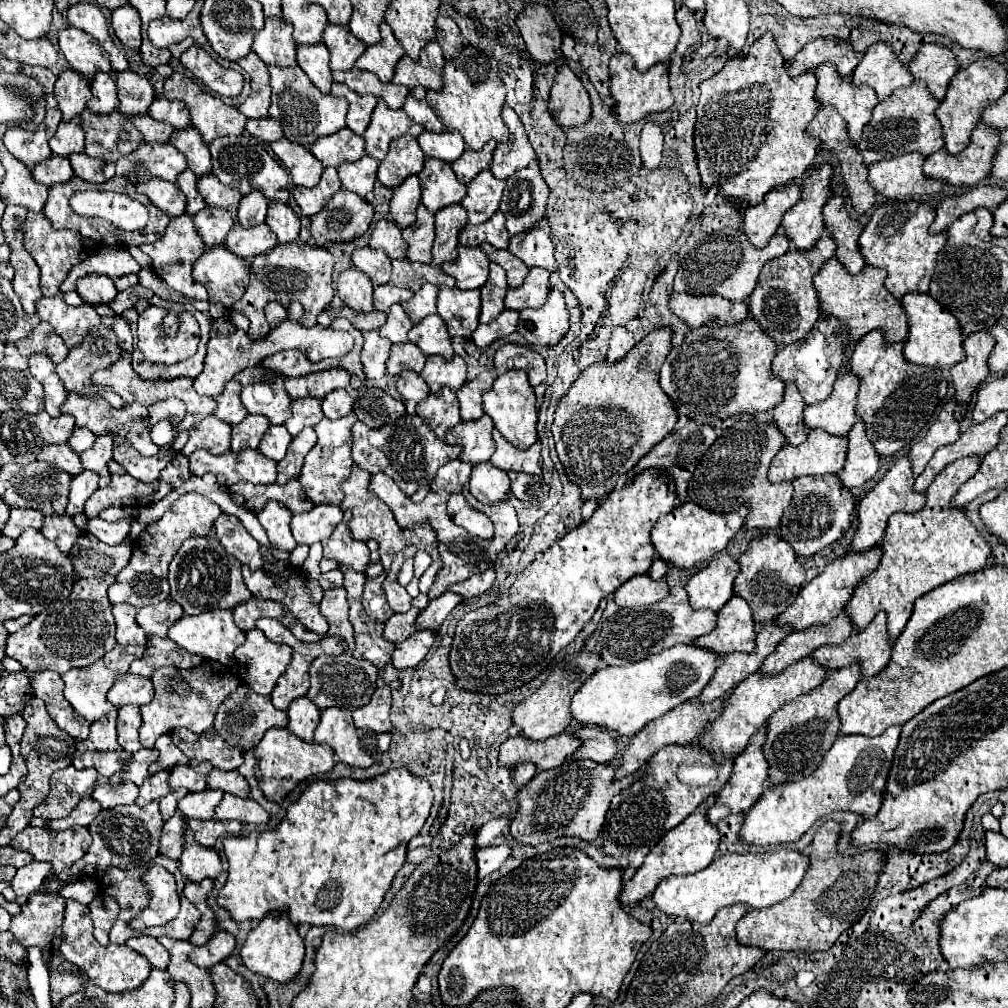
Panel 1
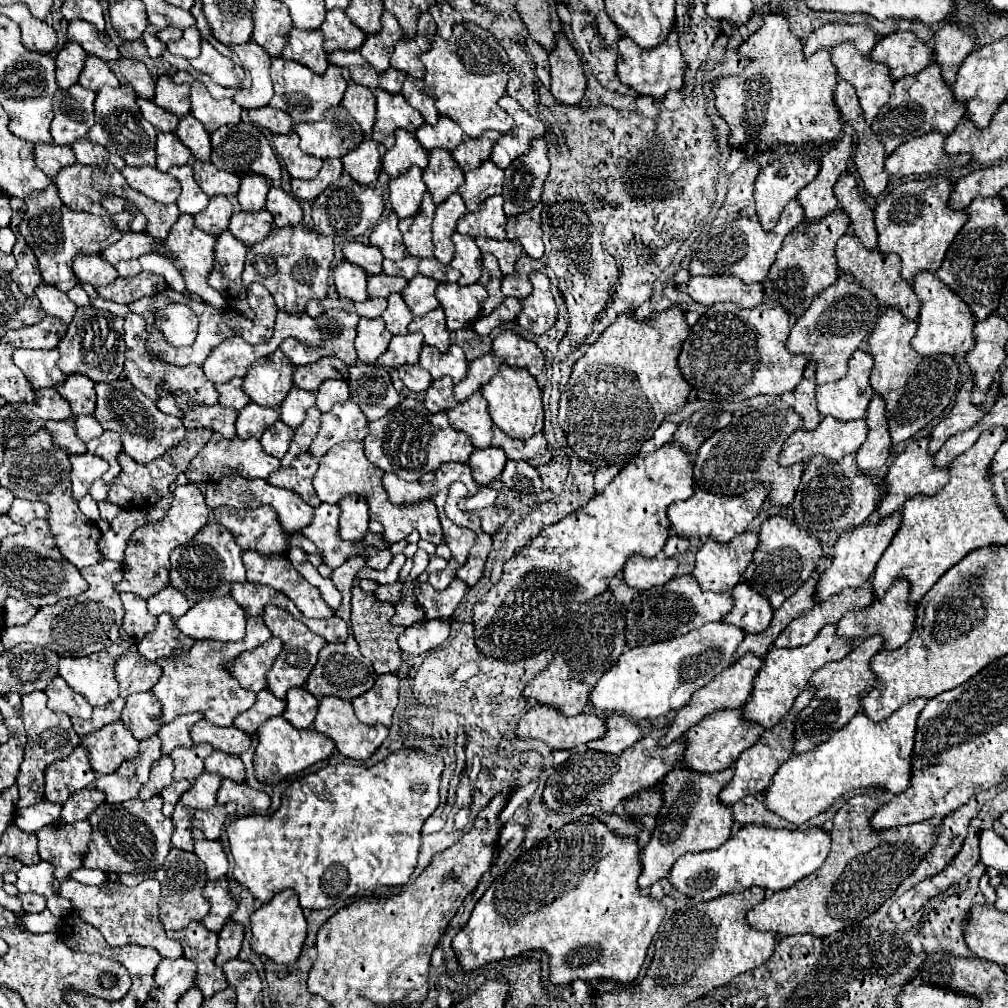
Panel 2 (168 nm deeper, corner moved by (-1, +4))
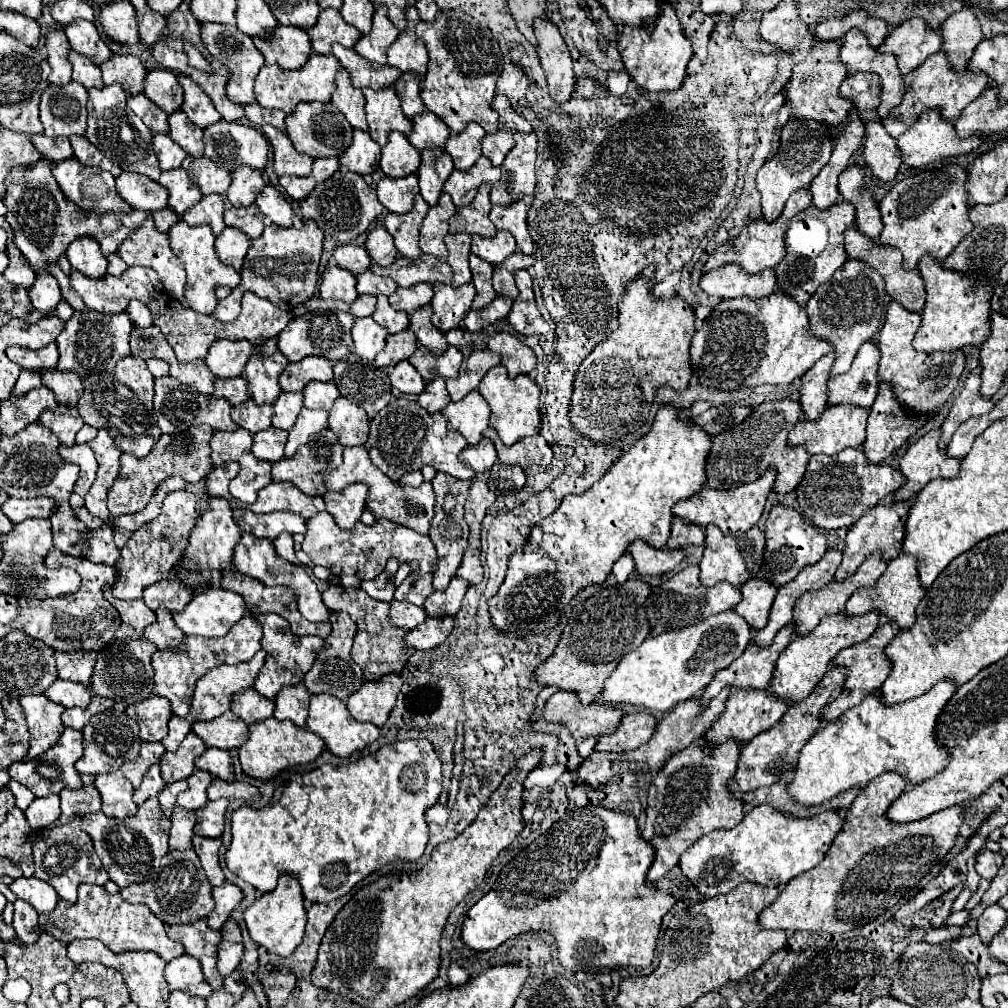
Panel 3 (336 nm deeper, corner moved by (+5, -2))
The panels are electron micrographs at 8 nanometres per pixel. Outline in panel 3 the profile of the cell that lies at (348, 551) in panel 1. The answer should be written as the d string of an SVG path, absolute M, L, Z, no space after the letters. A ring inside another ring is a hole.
M354 483L342 491L328 491L324 495L326 501L326 511L334 517L336 525L340 529L354 529L354 525L358 523L360 515L366 509L366 495L368 495L368 487L362 483Z

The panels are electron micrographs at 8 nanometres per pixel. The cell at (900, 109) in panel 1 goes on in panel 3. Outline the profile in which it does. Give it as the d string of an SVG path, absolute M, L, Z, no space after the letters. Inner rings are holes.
M940 51L936 55L930 55L924 65L920 65L918 69L914 69L912 73L908 73L904 77L904 85L906 85L906 93L902 97L902 103L896 105L886 117L882 117L882 125L884 129L888 129L890 137L900 137L902 133L906 133L906 129L910 129L910 125L914 125L914 121L918 121L918 117L926 111L926 109L938 109L942 119L946 121L956 121L960 111L972 103L984 89L986 89L986 77L984 75L976 75L976 73L968 73L964 71L962 75L956 75L954 69L948 65L946 55Z

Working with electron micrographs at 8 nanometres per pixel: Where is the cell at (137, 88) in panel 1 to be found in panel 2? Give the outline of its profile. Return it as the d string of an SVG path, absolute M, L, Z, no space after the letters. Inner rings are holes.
M120 57L120 59L110 63L110 69L116 73L116 77L118 77L118 81L122 85L130 83L138 97L144 97L144 99L152 99L154 97L156 79L152 77L152 73L148 71L148 67L142 61Z

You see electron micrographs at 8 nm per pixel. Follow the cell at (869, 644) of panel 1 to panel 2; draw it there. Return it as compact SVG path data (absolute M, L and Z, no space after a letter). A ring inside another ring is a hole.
M906 579L894 581L888 591L876 599L872 605L860 609L860 611L848 611L844 613L844 619L838 621L838 635L844 637L854 637L854 639L866 639L872 635L884 635L884 649L896 649L902 647L914 631L914 621L916 621L916 603L910 601L910 583Z

